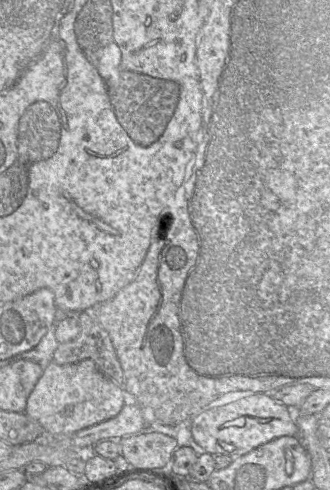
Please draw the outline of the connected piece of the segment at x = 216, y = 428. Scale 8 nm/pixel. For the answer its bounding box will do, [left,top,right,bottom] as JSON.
[192,393,297,456]

